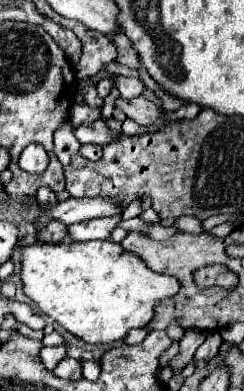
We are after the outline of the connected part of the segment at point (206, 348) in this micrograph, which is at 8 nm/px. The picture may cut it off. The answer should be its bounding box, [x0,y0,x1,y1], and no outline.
[195,330,223,360]

